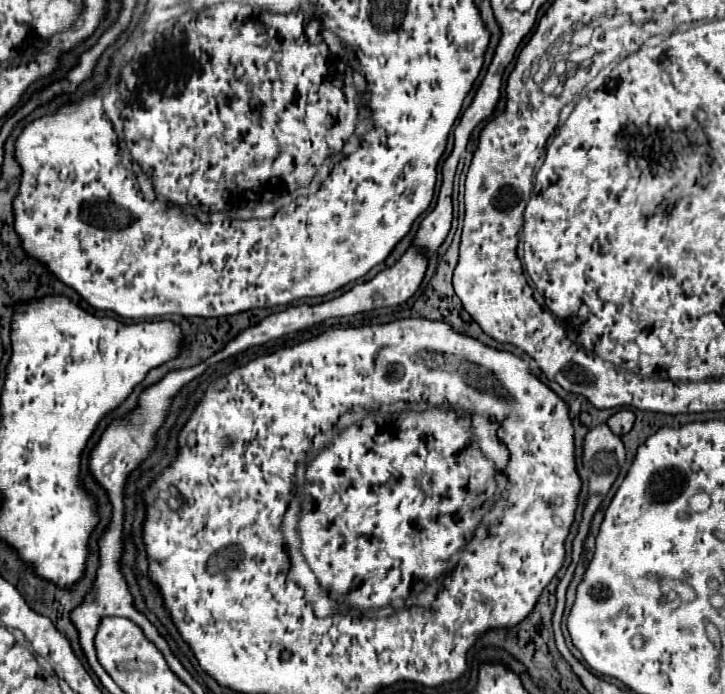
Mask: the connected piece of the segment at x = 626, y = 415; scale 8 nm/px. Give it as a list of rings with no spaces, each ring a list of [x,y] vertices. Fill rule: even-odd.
[[[618,410],[606,424],[610,426],[610,430],[614,432],[614,434],[618,434],[618,436],[624,436],[624,434],[628,434],[630,430],[632,430],[632,426],[634,426],[634,420],[636,420],[636,416],[634,416],[634,412],[632,410]]]

